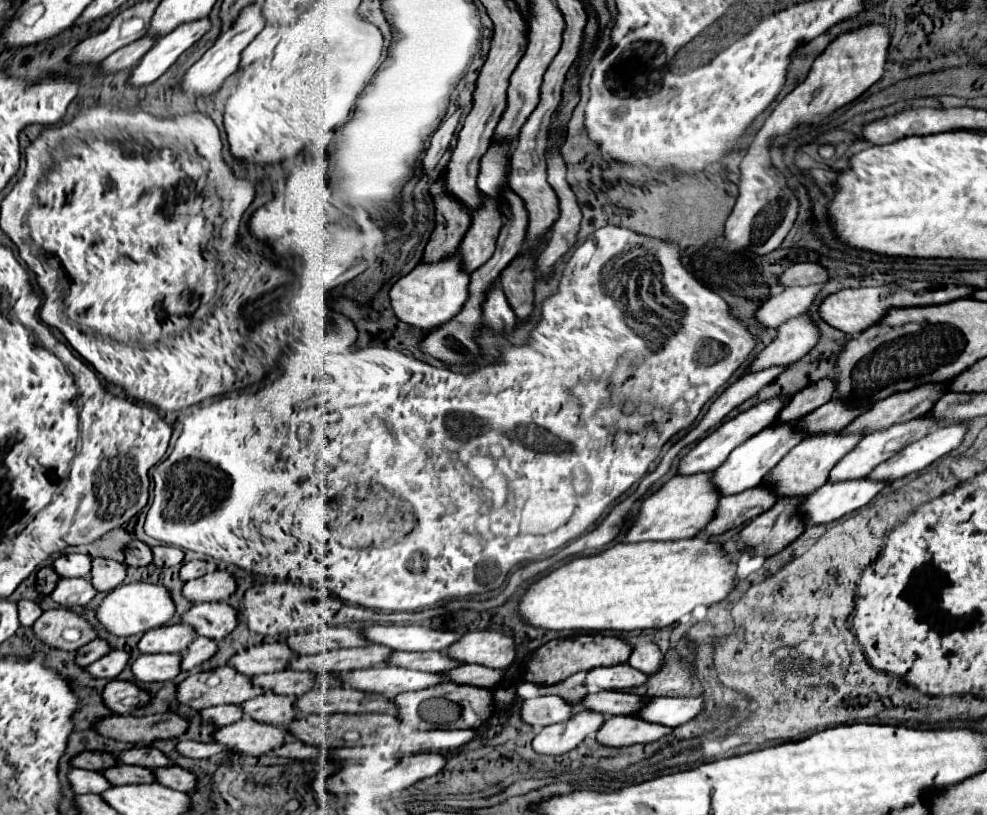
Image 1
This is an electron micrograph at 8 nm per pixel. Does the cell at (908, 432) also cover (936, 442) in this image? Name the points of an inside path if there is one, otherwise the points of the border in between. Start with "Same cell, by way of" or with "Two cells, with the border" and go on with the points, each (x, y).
Two cells, with the border (867, 477), (876, 466), (890, 459), (896, 452), (899, 452), (908, 444), (920, 438), (927, 437), (929, 429), (936, 428), (938, 424)

